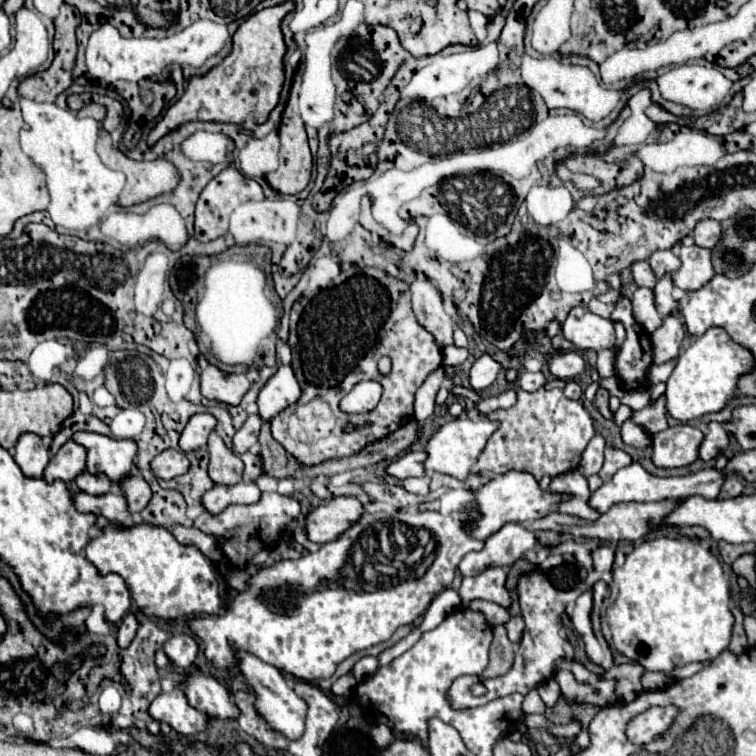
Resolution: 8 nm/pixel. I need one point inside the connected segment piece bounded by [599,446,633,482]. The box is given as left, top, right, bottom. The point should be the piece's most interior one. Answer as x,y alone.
614,458

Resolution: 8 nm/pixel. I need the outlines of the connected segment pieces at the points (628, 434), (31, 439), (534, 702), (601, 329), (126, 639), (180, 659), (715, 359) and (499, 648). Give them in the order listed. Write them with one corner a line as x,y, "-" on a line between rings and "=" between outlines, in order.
627,420
627,422
621,426
621,436
623,436
623,442
625,442
625,444
635,446
635,448
641,448
641,450
651,444
649,434
647,434
641,426
633,424
631,420
=
21,434
15,446
15,462
23,470
25,476
41,478
43,468
49,462
49,450
43,446
41,438
37,434
=
531,692
531,694
527,694
525,696
525,702
523,702
523,712
525,714
543,714
545,712
545,704
543,704
543,700
539,698
539,694
537,692
=
575,306
563,322
563,336
581,350
613,348
615,330
613,322
605,320
587,308
=
129,612
129,614
121,620
121,626
119,626
119,630
117,630
117,642
119,642
121,648
127,648
127,646
131,644
137,628
139,628
137,616
135,616
133,612
=
173,634
165,646
163,646
165,654
169,656
169,660
173,664
177,664
179,668
189,668
197,656
197,642
187,636
187,634
=
723,328
707,330
685,352
679,354
675,370
667,380
665,390
667,412
679,422
689,422
703,414
719,412
727,404
727,400
735,394
737,378
749,372
753,364
755,362
751,352
735,344
729,336
725,336
=
495,626
493,628
493,644
489,650
489,666
483,670
481,678
491,678
491,676
501,676
509,670
513,664
513,644
507,638
505,626

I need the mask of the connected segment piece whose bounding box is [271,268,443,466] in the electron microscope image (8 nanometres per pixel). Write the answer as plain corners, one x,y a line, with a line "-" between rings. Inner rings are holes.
363,268
345,278
341,284
323,288
317,296
303,304
303,310
299,314
293,314
289,344
293,348
291,366
303,390
301,400
329,400
333,396
333,402
329,402
329,406
337,422
341,416
341,432
331,432
325,442
317,440
317,444
305,444
289,436
289,416
299,406
299,402
279,412
271,420
273,438
307,466
315,466
331,458
351,456
363,450
367,444
377,442
411,422
417,388
431,372
441,368
443,362
443,348
435,342
435,338
431,338
431,332
419,326
411,310
409,286
379,268
-
381,356
391,358
393,366
389,374
381,374
377,368
-
361,380
377,380
383,386
381,402
373,410
373,416
347,416
339,410
339,400
-
347,424
353,424
355,428
345,430

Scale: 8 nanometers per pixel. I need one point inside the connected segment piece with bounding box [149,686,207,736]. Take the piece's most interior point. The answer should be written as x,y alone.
172,707

